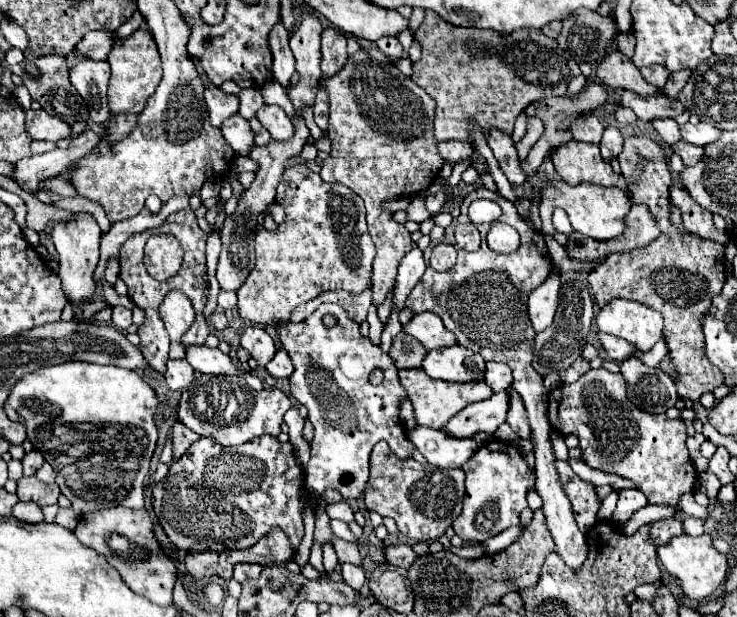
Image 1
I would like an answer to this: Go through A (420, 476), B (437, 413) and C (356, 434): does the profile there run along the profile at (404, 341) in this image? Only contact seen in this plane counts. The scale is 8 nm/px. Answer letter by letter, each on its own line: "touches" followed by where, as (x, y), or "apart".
A: apart
B: touches (410, 368)
C: touches (392, 362)

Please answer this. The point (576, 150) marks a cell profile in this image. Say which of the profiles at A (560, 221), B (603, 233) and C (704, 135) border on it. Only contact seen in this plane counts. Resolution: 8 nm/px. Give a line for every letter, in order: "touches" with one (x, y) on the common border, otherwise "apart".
A: apart
B: touches (592, 183)
C: apart

